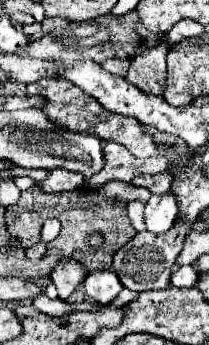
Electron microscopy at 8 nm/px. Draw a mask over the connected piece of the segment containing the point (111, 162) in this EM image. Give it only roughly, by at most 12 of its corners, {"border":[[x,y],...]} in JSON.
{"border":[[104,145],[104,169],[84,179],[98,189],[110,179],[162,173],[168,159],[136,159],[124,145]]}

